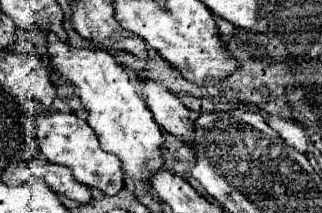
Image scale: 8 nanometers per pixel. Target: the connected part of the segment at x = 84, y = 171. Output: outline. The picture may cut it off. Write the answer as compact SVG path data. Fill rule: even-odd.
M38 106L38 146L40 152L46 156L46 160L72 168L74 178L80 184L98 188L108 196L114 196L124 186L120 160L114 154L104 152L100 148L96 132L86 124L86 120L78 118L76 114L64 114L64 112L48 114L42 110L42 106Z

